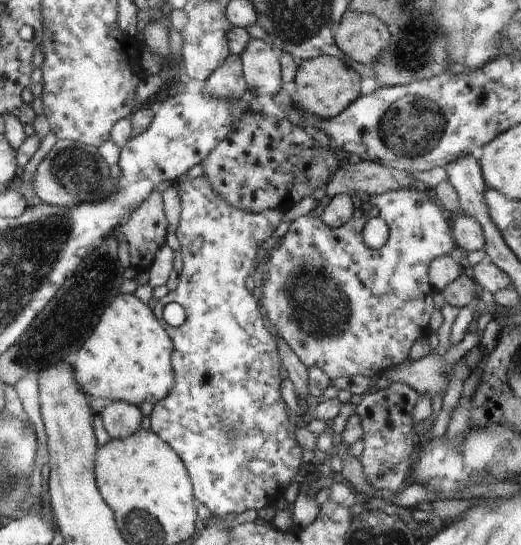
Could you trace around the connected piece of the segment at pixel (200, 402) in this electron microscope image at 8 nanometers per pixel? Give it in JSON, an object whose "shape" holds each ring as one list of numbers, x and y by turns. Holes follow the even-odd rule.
{"shape":[[205,176,193,179,180,180,176,185,179,188,179,197,181,202,181,211,179,221,174,231,180,243,180,252,183,255,183,269,178,275,179,284,173,291,168,291,165,297,154,301,151,305,155,317,159,323,166,328,167,335,171,338,173,351,171,352,172,370,175,376,174,384,171,391,167,395,154,403,153,411,149,417,151,421,150,429,155,435,166,441,181,458,188,471,190,480,192,481,192,492,194,493,197,503,203,503,212,513,212,517,222,517,223,519,231,518,237,513,243,513,247,509,255,509,260,512,269,504,274,505,280,497,284,497,284,491,290,483,298,478,299,467,301,465,302,447,297,444,294,439,295,423,289,419,287,413,287,405,281,398,281,365,282,361,279,357,278,345,276,344,275,333,265,320,265,313,260,301,253,296,253,292,247,289,245,279,249,277,249,273,255,268,255,259,257,259,257,251,262,243,265,243,269,237,273,235,277,226,282,222,283,213,280,209,266,209,260,212,250,212,249,210,233,207,225,198,222,198,209,183],[169,302,177,302,186,313,185,323,179,327,173,327,166,323,162,317,162,309]]}

